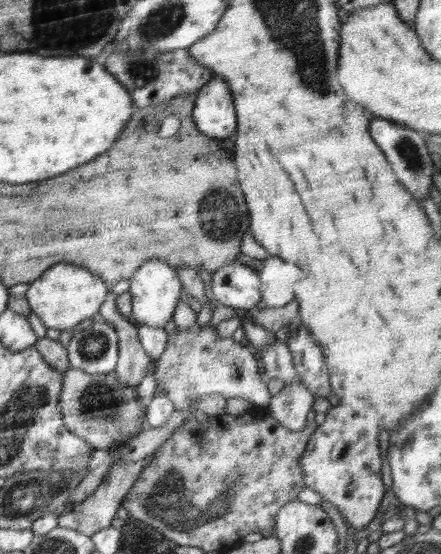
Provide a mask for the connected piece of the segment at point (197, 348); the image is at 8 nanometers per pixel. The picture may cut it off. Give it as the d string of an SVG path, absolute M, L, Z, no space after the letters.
M197 323L188 330L178 328L174 334L169 335L169 340L166 352L162 352L162 356L153 362L158 367L155 376L157 390L160 390L160 387L166 389L166 393L172 398L174 409L187 412L187 410L194 409L198 397L212 394L224 396L226 399L242 398L248 400L253 406L266 402L266 400L270 403L267 386L260 379L257 352L245 342L238 343L232 338L218 338L215 329L210 324L200 328Z

